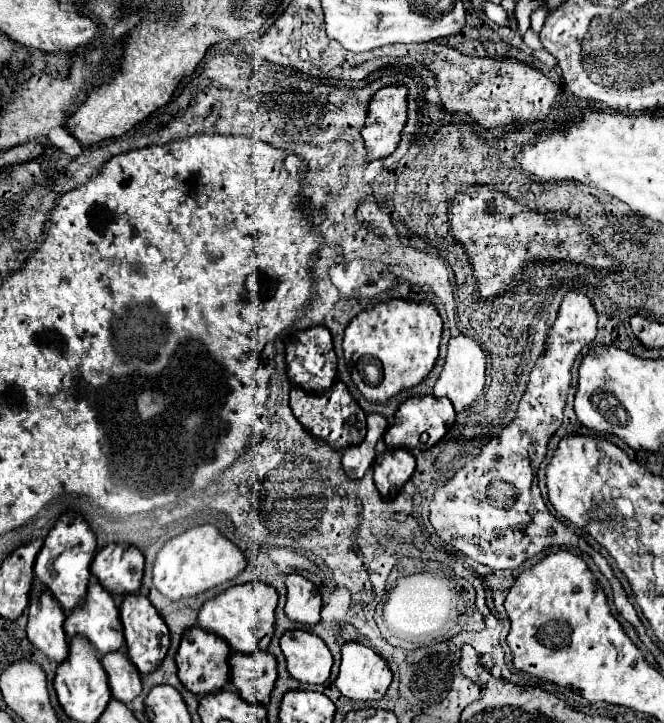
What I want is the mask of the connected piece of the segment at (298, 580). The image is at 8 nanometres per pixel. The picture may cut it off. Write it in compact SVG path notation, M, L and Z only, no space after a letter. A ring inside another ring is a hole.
M288 574L286 576L286 616L304 626L314 626L320 622L320 608L322 608L322 596L318 588L306 580L300 574Z

